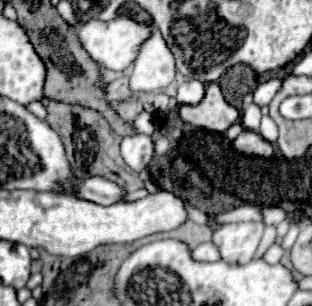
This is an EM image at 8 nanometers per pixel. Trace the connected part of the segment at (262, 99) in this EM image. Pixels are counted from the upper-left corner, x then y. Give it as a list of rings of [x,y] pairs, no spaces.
[[[270,79],[270,81],[266,81],[266,83],[260,83],[258,89],[254,91],[254,101],[256,101],[260,107],[268,105],[268,103],[272,101],[272,97],[278,93],[280,85],[282,85],[282,79]]]

